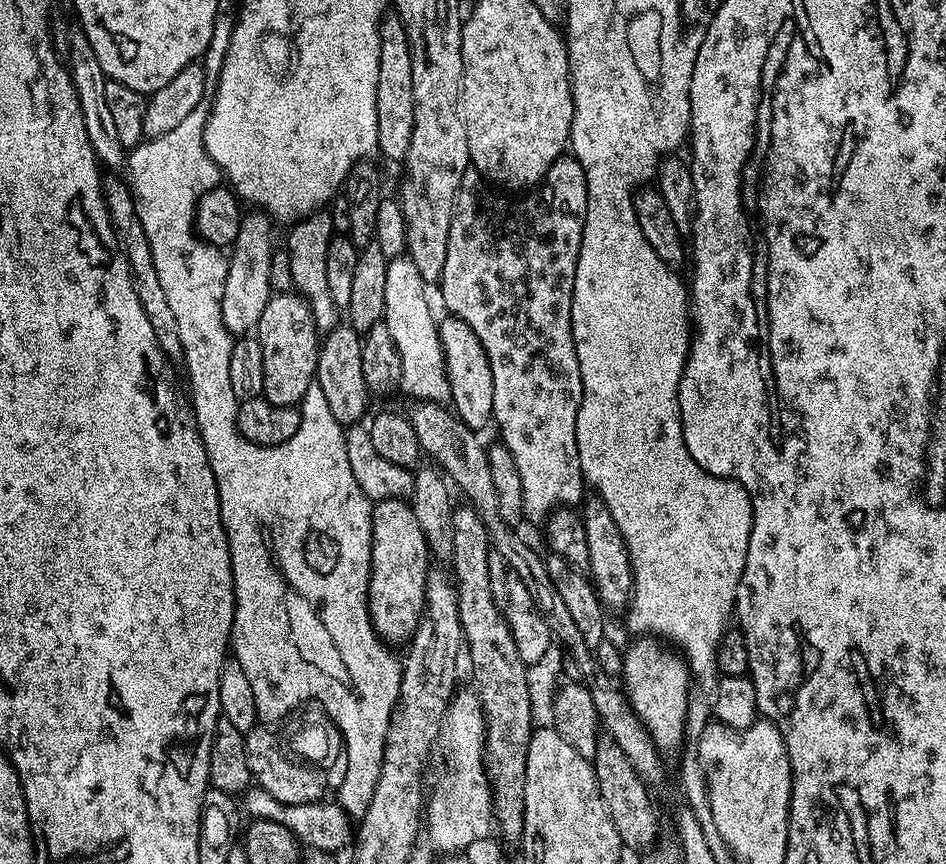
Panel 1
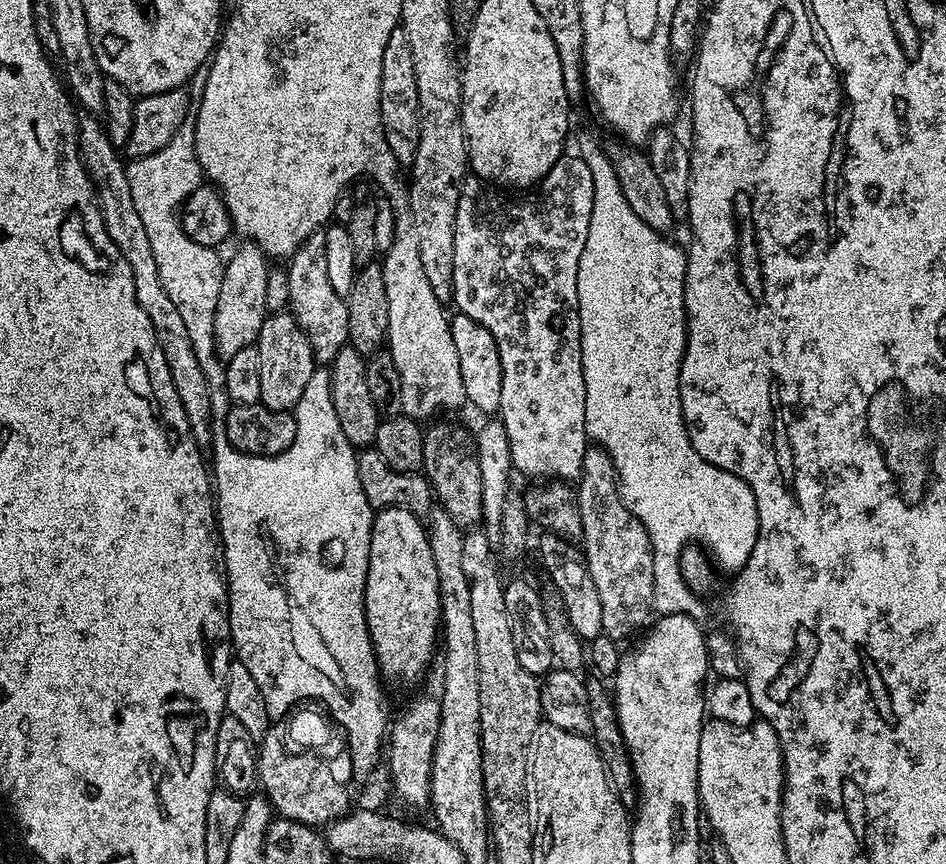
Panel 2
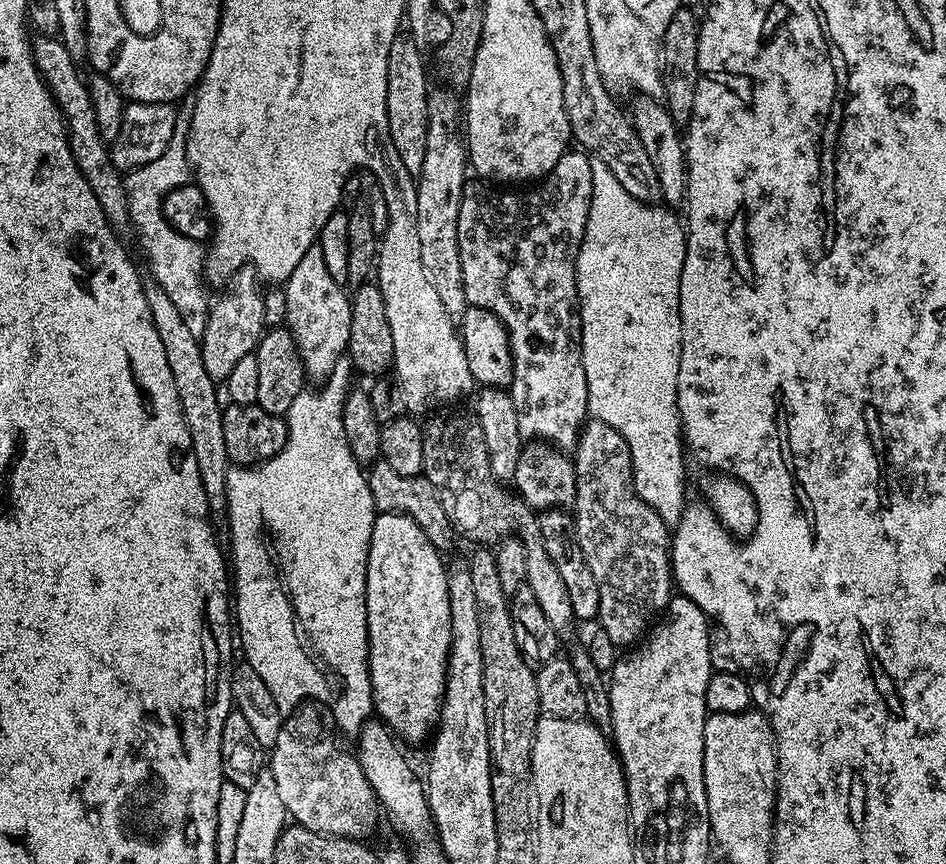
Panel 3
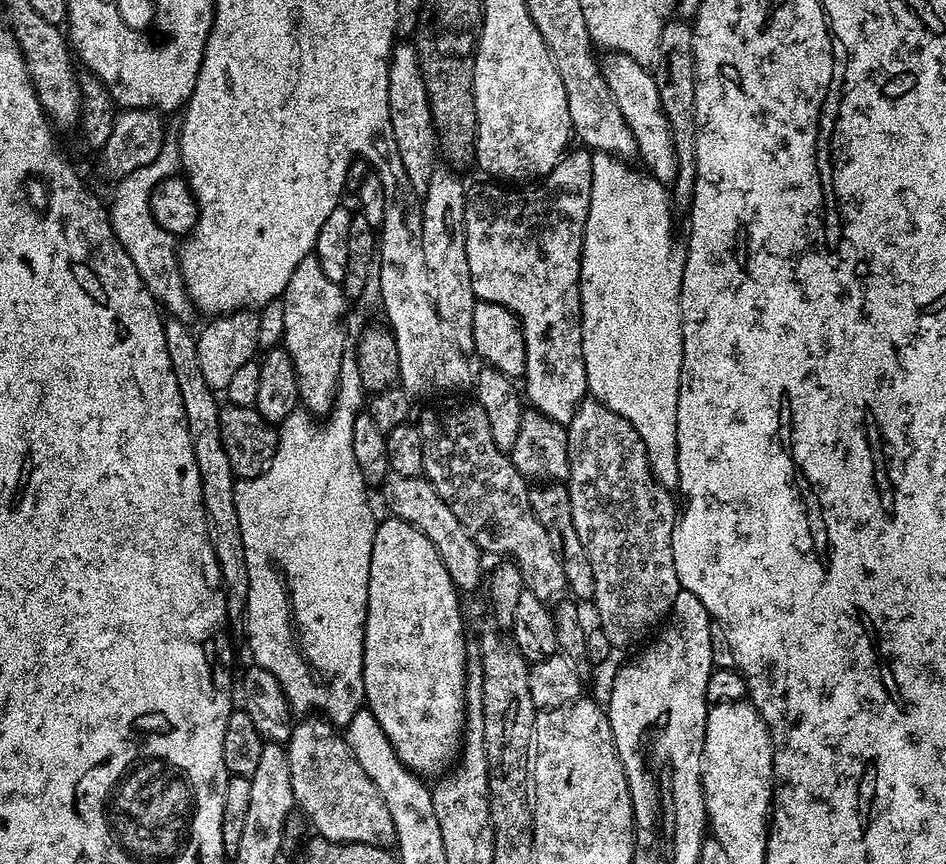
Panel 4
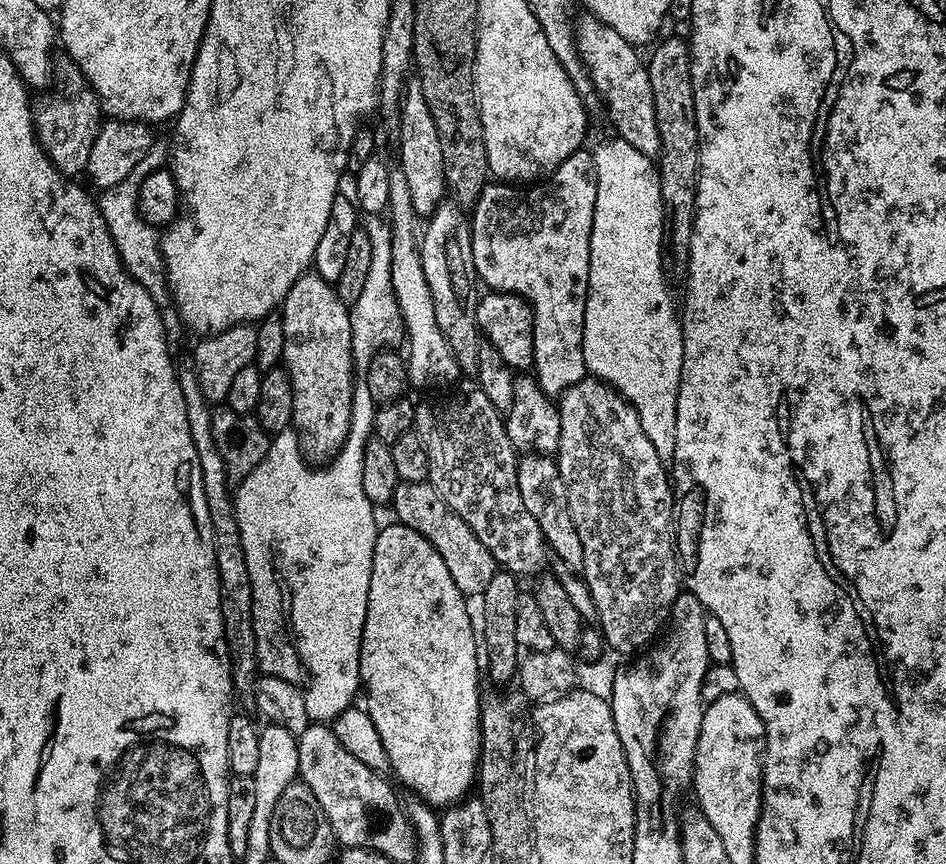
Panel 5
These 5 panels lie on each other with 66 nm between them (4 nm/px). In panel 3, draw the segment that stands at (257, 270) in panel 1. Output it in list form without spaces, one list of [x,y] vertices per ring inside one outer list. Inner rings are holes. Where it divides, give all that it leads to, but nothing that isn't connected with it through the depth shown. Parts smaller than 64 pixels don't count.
[[[245,266],[236,271],[227,285],[228,292],[214,300],[208,309],[206,330],[200,337],[202,362],[206,366],[206,374],[217,382],[227,381],[230,370],[241,358],[253,355],[260,340],[264,337],[264,292],[258,283],[251,267]]]

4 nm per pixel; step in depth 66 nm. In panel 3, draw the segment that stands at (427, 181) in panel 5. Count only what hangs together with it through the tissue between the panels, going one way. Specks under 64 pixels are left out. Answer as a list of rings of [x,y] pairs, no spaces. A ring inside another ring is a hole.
[[[397,34],[394,42],[390,42],[390,54],[386,54],[386,118],[398,158],[402,158],[412,176],[419,177],[422,158],[426,158],[426,106],[430,81],[424,70],[424,56],[415,43],[419,44],[408,34]]]

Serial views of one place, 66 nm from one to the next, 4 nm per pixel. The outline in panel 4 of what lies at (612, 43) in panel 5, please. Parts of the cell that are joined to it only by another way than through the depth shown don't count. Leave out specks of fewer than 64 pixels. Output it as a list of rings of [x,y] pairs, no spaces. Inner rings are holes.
[[[608,52],[605,57],[599,61],[600,71],[606,86],[610,86],[610,94],[614,94],[614,102],[618,102],[618,110],[622,110],[622,118],[626,118],[626,126],[630,126],[630,134],[634,134],[636,156],[644,163],[643,171],[660,184],[671,186],[676,180],[676,151],[666,110],[662,110],[662,98],[658,98],[656,80],[643,63],[621,52]]]

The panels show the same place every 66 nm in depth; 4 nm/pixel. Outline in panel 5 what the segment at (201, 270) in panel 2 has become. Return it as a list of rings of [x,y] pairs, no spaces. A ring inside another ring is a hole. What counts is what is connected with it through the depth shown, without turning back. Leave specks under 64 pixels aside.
[[[153,143],[152,149],[138,162],[138,166],[122,182],[114,182],[114,186],[103,189],[99,193],[98,203],[102,218],[108,222],[108,233],[116,244],[116,249],[120,255],[120,260],[124,263],[124,268],[132,275],[146,290],[146,294],[152,296],[152,300],[158,306],[172,304],[172,290],[168,282],[168,275],[164,269],[164,259],[160,249],[160,236],[157,229],[140,217],[138,210],[138,190],[142,186],[142,178],[146,174],[156,172],[165,167],[170,156],[170,148],[167,143]]]

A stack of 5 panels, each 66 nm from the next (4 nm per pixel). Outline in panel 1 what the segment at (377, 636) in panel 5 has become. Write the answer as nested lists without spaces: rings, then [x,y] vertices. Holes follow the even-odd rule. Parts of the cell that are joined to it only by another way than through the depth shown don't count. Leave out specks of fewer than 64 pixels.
[[[407,499],[377,500],[372,506],[372,573],[368,587],[368,613],[376,627],[376,634],[389,645],[407,645],[416,633],[426,598],[426,574],[430,567],[428,543],[414,518],[414,510]]]

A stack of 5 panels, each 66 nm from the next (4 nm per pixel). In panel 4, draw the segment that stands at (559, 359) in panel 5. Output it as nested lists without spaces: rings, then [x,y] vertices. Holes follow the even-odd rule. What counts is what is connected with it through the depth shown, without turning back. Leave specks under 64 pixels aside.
[[[588,150],[569,151],[554,166],[554,170],[539,182],[531,186],[524,186],[521,192],[511,192],[511,187],[501,186],[496,182],[484,182],[488,184],[476,184],[467,189],[464,197],[464,225],[466,226],[466,262],[470,262],[470,282],[477,300],[494,302],[498,306],[506,306],[520,319],[522,326],[522,338],[526,346],[526,364],[522,377],[522,392],[527,403],[535,411],[547,416],[553,422],[567,426],[571,422],[576,408],[581,400],[585,399],[588,392],[588,379],[586,378],[586,366],[582,354],[582,326],[580,325],[580,255],[584,245],[584,230],[588,226],[588,211],[592,201],[592,152]]]

